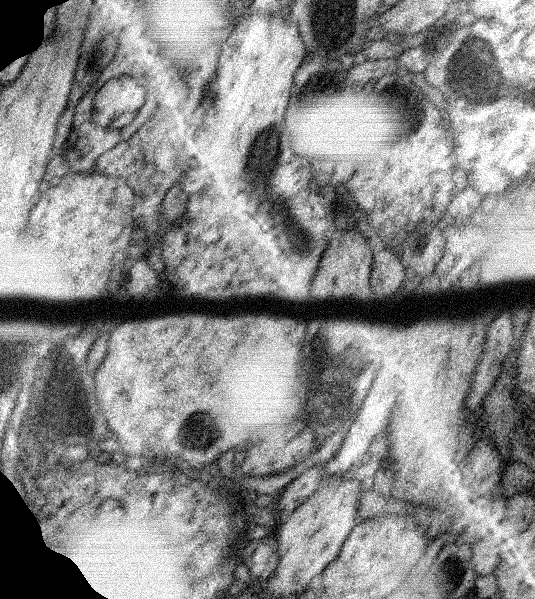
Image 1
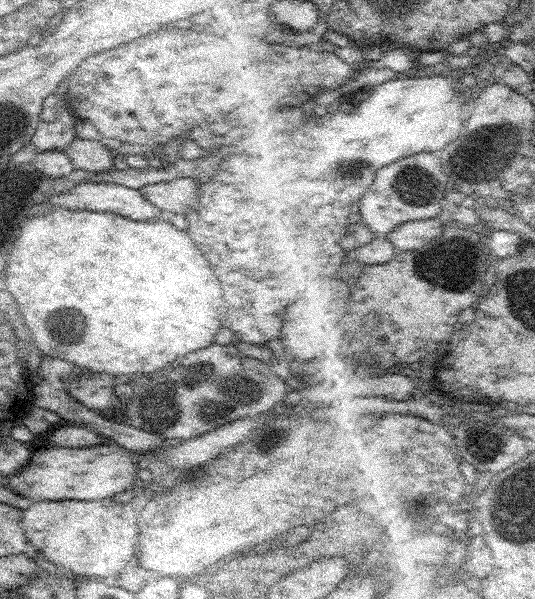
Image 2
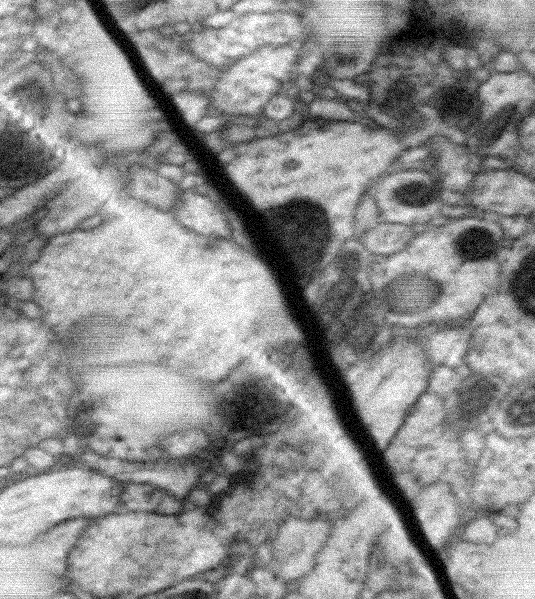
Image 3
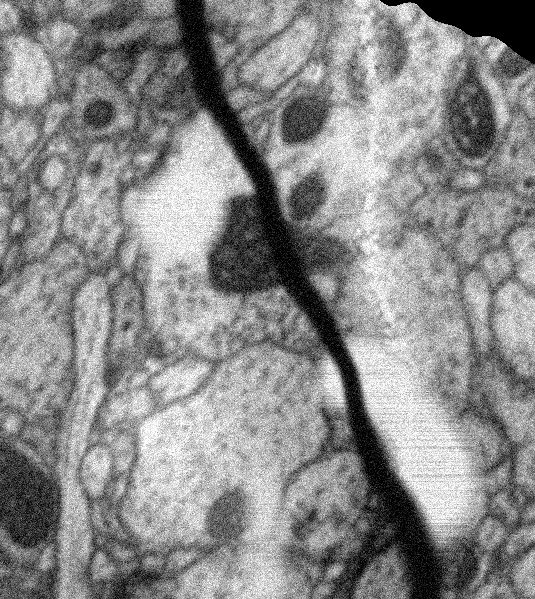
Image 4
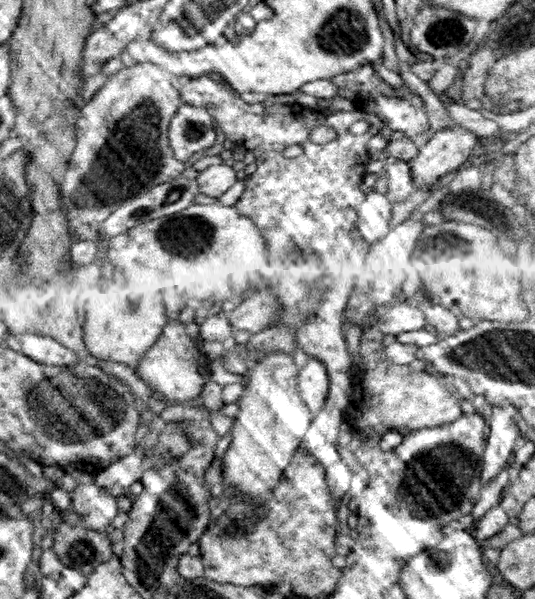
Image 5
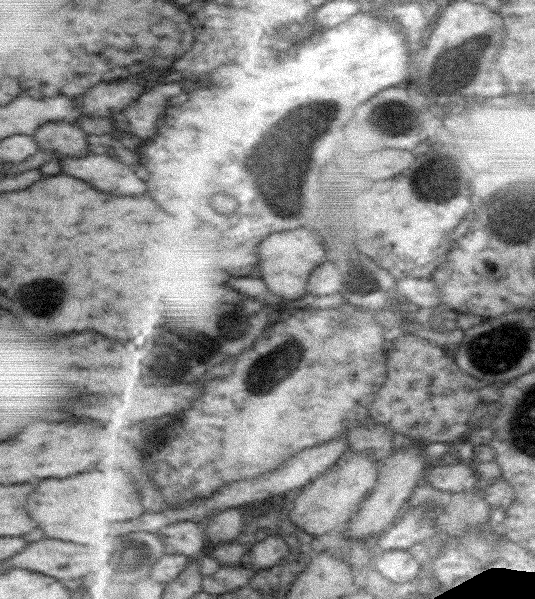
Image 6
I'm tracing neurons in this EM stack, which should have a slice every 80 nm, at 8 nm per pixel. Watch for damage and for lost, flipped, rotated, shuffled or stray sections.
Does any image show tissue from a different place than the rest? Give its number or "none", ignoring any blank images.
5

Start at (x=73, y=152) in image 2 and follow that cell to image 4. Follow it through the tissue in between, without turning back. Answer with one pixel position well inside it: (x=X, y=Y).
(x=134, y=405)

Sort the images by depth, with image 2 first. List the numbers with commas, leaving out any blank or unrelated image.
2, 1, 6, 4, 3

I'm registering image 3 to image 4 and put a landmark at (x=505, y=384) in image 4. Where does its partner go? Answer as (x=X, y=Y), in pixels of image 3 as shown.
(x=352, y=550)

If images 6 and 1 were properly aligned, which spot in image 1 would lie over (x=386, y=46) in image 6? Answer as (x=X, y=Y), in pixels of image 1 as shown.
(x=267, y=48)

